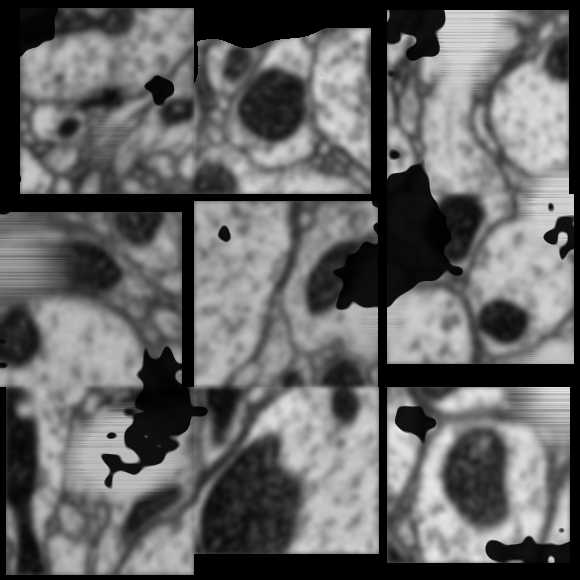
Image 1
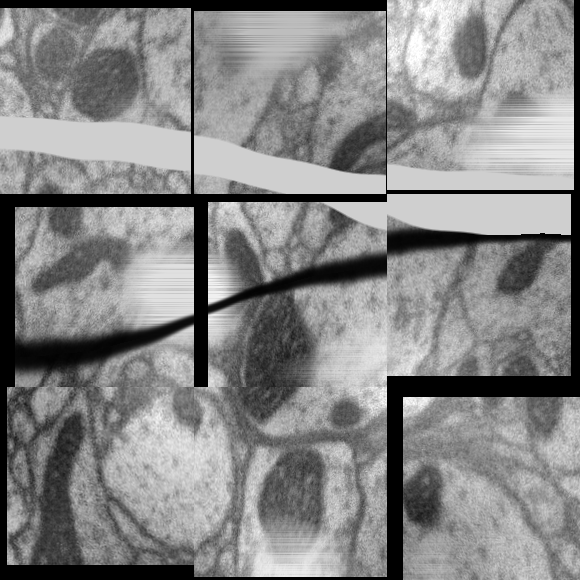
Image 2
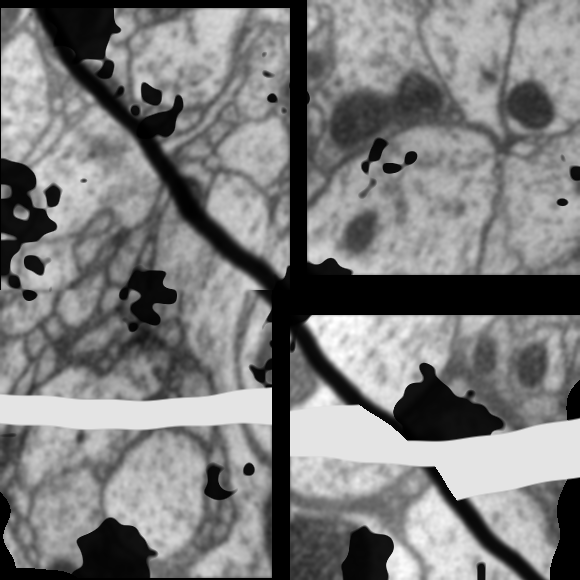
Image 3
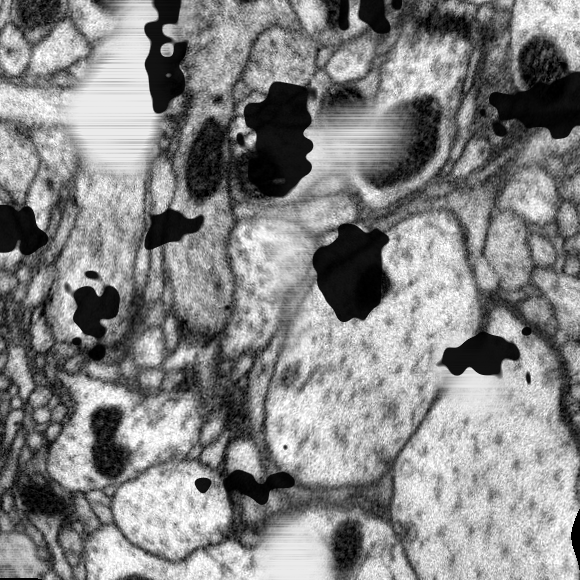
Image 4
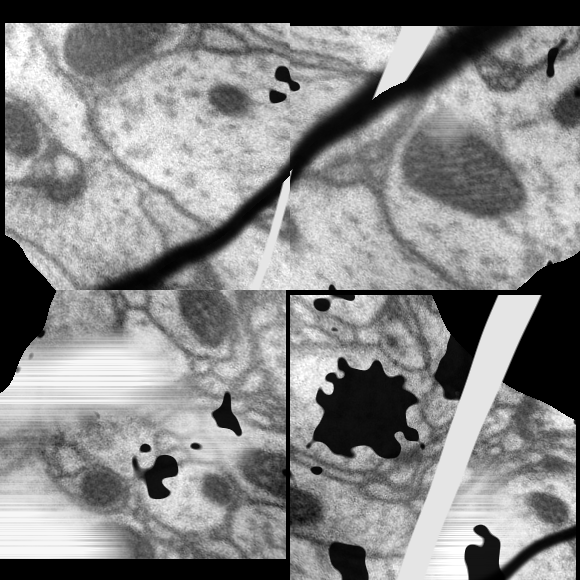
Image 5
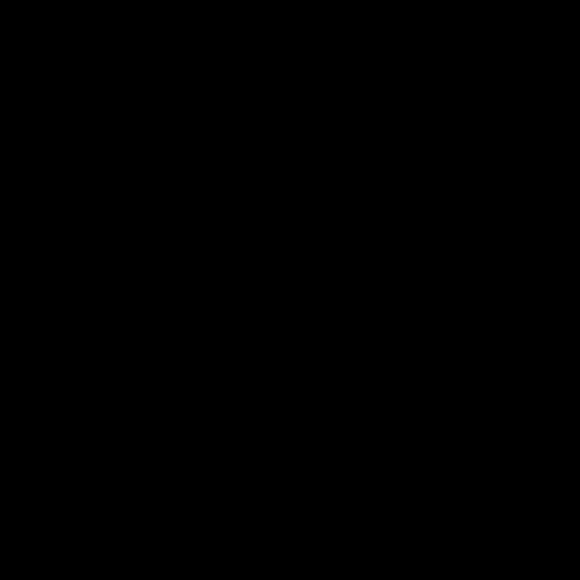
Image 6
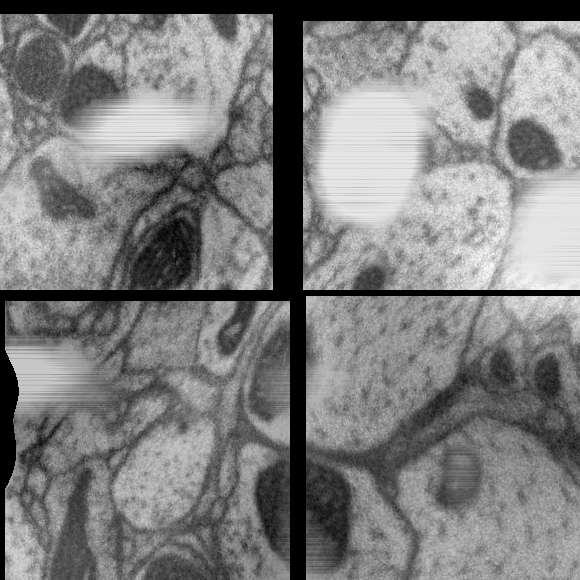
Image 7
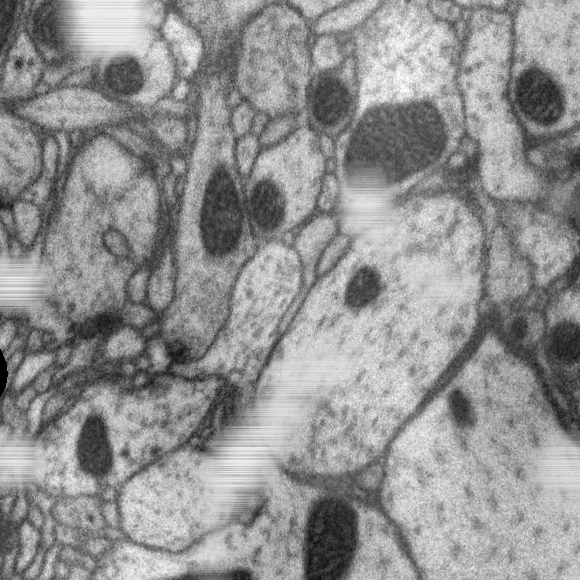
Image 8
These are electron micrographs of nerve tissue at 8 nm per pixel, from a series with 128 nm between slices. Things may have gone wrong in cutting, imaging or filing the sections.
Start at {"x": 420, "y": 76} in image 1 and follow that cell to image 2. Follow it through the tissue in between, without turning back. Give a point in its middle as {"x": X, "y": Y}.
{"x": 53, "y": 391}

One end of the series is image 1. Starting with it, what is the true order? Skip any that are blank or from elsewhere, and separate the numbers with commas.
1, 2, 7, 3, 5, 8, 4

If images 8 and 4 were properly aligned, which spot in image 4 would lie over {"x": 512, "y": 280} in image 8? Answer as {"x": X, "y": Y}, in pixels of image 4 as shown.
{"x": 507, "y": 282}

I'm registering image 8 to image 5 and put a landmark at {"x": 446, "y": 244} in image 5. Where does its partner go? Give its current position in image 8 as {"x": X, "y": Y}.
{"x": 380, "y": 561}

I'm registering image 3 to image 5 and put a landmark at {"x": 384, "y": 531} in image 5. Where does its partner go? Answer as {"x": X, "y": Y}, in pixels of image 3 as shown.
{"x": 190, "y": 266}

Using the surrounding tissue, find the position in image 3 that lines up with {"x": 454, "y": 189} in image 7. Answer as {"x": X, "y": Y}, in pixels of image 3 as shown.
{"x": 440, "y": 137}

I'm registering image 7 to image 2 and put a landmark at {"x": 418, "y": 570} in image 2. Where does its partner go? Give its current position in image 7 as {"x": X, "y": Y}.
{"x": 454, "y": 576}

